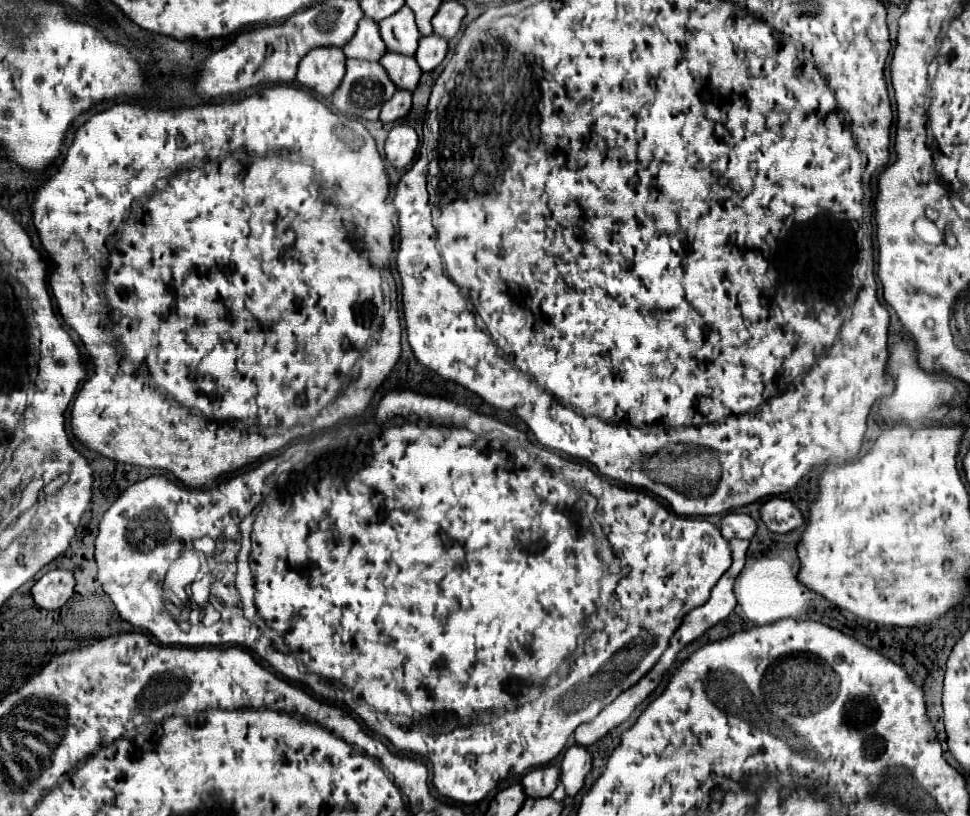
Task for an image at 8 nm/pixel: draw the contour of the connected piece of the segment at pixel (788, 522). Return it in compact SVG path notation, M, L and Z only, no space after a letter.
M773 496L759 508L761 520L775 534L787 534L803 524L803 516L791 500Z

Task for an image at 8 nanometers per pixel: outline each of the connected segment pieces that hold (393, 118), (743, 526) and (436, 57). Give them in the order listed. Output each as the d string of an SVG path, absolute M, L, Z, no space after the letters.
M397 90L393 94L391 100L387 100L381 108L381 116L379 120L389 124L389 122L397 122L401 118L407 116L407 112L411 110L411 92L403 92L403 90Z
M741 512L727 514L721 520L721 534L723 534L725 540L731 540L731 538L751 540L755 530L757 530L755 520L751 516L747 516L747 514L741 514Z
M431 34L431 36L419 40L415 60L417 60L421 72L431 72L443 62L445 54L447 54L447 40L441 40L439 36Z

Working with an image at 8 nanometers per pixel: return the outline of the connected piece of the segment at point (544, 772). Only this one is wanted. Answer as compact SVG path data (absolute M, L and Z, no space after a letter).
M545 766L529 772L521 778L521 786L527 798L547 798L559 782L559 768L557 766Z

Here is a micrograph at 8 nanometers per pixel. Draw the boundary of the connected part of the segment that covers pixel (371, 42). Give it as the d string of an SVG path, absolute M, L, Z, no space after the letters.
M369 18L361 20L357 34L343 48L343 54L347 58L359 58L359 60L379 60L385 52L387 52L387 48L381 40L379 26L377 26L377 22L369 20Z

